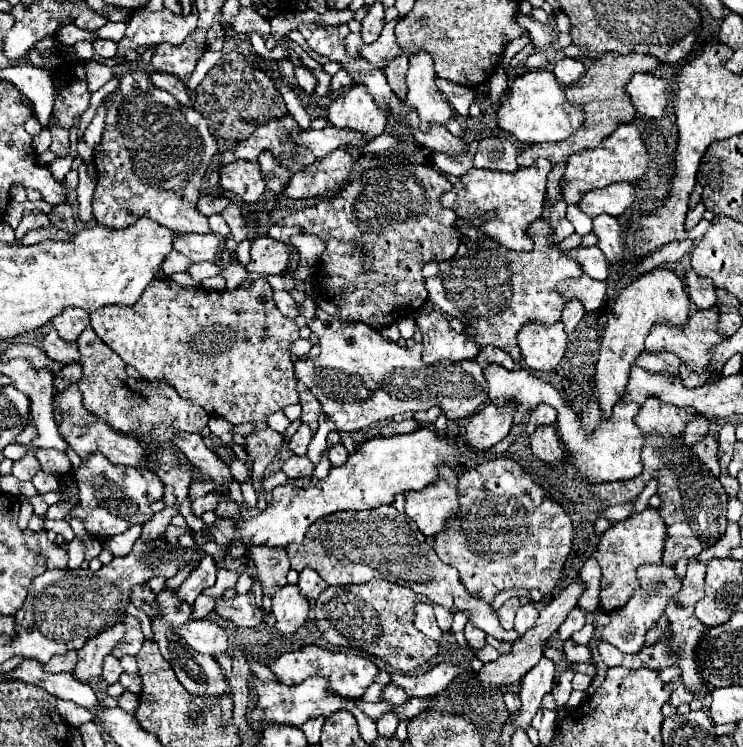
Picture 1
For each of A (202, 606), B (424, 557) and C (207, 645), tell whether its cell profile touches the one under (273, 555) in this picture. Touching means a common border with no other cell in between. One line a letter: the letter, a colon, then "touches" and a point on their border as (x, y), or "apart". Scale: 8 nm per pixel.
A: apart
B: touches (288, 557)
C: apart

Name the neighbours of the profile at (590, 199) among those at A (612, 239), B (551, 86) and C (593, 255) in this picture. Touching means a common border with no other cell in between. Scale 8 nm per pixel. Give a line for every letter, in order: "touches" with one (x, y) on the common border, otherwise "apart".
A: touches (606, 214)
B: apart
C: apart

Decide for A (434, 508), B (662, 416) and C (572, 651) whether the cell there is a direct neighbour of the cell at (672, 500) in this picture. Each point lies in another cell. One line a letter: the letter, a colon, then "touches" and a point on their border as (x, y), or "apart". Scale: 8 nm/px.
A: apart
B: touches (664, 434)
C: apart

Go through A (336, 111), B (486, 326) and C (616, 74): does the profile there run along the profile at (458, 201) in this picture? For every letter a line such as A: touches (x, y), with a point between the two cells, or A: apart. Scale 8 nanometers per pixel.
A: apart
B: touches (527, 235)
C: touches (547, 178)

